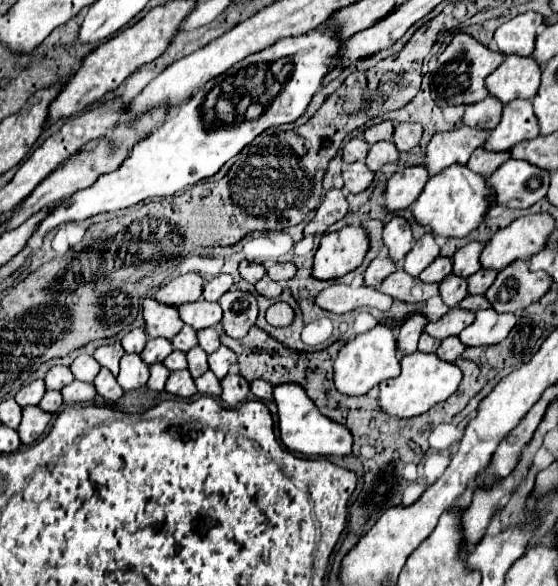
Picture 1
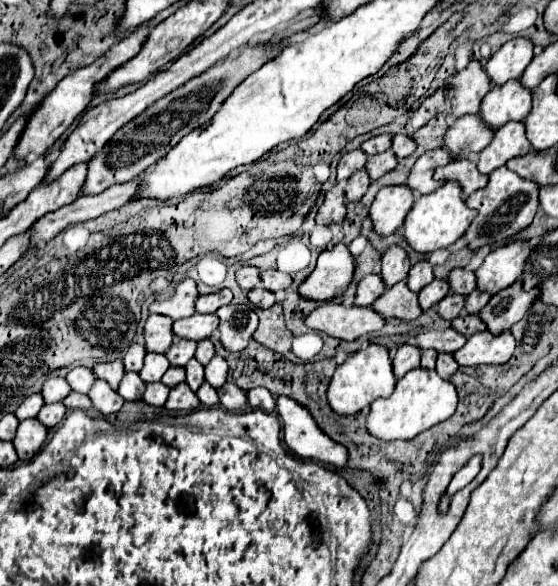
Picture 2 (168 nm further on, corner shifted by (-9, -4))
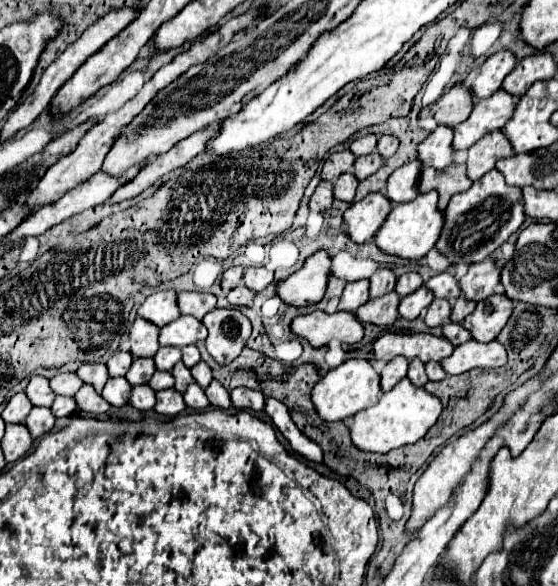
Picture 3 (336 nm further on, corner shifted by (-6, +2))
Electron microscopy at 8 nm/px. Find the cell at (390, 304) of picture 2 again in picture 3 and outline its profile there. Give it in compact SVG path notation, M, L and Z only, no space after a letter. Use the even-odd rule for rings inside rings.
M387 293L385 297L379 297L379 299L373 299L373 301L367 301L365 305L361 305L361 309L357 309L355 317L361 323L389 327L397 319L399 301L401 301L401 297L397 293Z

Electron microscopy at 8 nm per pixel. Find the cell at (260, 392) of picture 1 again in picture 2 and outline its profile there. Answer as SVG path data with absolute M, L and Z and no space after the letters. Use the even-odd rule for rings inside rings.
M266 387L250 389L250 391L248 391L248 403L250 403L252 407L264 409L264 411L268 411L268 413L274 413L274 409L276 409L276 399L272 397L272 393L266 391Z

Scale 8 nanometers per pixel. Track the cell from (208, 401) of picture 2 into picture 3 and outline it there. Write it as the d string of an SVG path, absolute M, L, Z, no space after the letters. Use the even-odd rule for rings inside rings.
M191 383L189 387L187 387L187 391L183 393L183 399L185 399L185 405L189 407L189 409L205 409L205 407L209 407L209 401L207 401L207 397L205 397L205 393L203 393L203 389L197 385L197 383Z

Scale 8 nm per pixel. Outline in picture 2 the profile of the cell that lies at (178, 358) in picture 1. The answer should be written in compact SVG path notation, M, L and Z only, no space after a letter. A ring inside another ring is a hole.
M170 367L162 377L162 383L166 383L168 387L174 387L182 381L184 381L184 367Z

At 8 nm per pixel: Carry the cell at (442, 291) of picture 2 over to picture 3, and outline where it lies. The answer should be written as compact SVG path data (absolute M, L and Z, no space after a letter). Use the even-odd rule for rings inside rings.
M421 287L421 289L417 289L411 295L407 295L407 297L401 299L399 309L397 309L399 317L409 319L409 321L417 319L421 315L421 311L429 307L431 301L433 301L433 293L429 293L429 289L425 289L425 287Z

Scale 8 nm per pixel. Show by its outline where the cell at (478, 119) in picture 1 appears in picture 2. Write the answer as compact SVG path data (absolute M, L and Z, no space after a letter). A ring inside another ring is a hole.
M464 115L448 129L446 147L454 157L462 159L486 147L492 141L492 135L492 127L480 123L480 115Z

